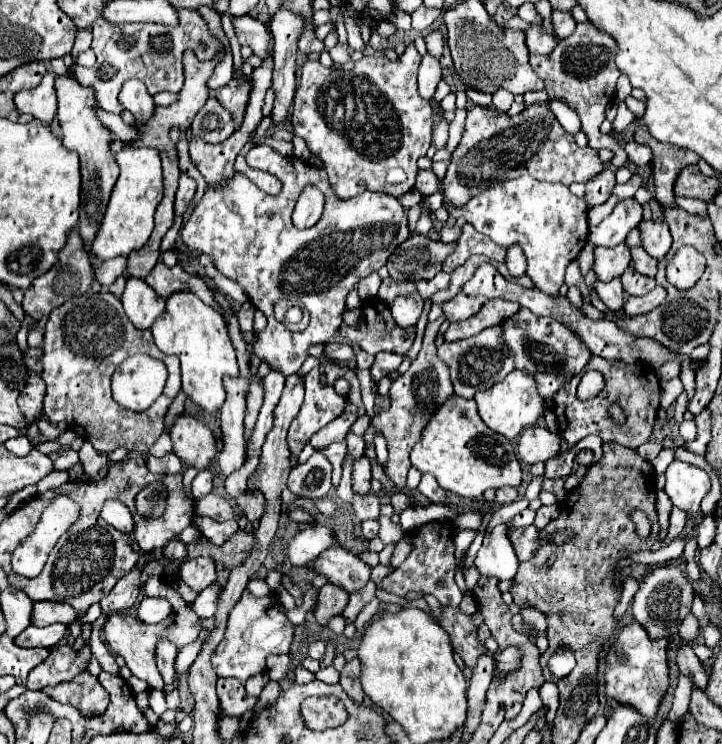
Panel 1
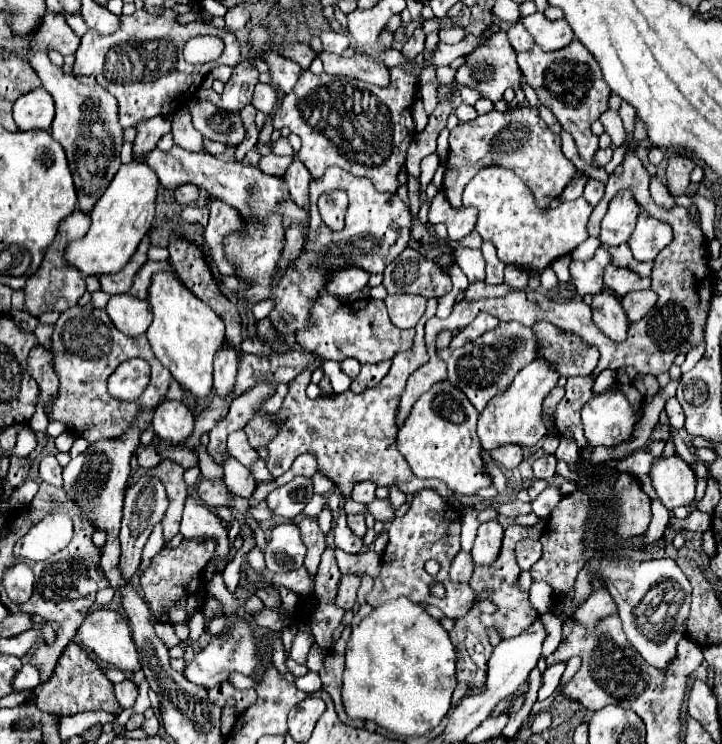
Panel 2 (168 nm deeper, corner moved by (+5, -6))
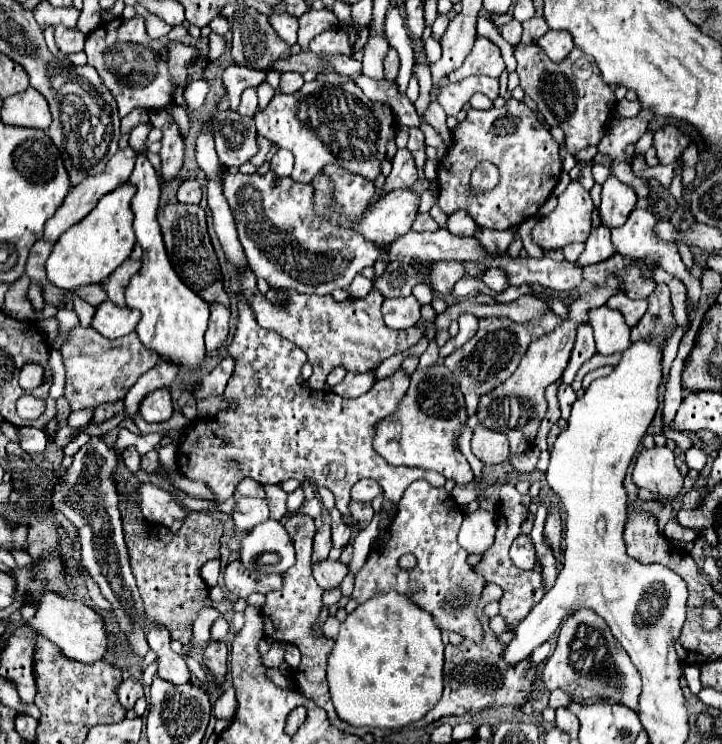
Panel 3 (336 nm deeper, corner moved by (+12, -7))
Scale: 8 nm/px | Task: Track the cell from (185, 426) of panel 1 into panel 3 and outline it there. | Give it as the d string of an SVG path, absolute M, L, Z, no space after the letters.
M166 388L148 394L140 404L140 416L146 422L166 422L172 414L174 414L174 408L170 400L170 392Z

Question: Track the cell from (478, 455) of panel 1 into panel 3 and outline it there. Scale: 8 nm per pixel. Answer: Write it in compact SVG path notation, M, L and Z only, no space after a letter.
M436 364L424 372L412 372L410 388L400 402L398 412L380 420L376 426L374 448L392 466L434 470L448 480L454 480L456 486L466 486L474 480L470 464L458 448L458 438L466 426L466 420L468 412L456 378L448 372L448 368Z

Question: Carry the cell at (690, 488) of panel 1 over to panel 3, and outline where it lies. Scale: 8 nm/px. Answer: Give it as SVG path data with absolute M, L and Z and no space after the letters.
M670 448L642 450L632 472L634 484L660 496L662 502L674 500L682 490L682 474L674 464L674 452Z

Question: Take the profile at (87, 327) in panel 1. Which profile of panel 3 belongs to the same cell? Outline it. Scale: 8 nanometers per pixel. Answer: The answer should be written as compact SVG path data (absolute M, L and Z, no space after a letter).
M76 326L70 330L68 338L60 346L60 354L66 366L66 386L64 386L64 398L68 400L70 408L76 410L94 410L100 404L124 400L126 392L136 384L136 380L152 370L160 356L156 352L144 348L144 344L138 340L136 332L110 340L100 336L92 326Z

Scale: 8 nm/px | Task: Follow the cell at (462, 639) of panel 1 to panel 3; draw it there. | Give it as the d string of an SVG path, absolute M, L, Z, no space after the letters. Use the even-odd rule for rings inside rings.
M488 583L482 591L476 611L482 622L482 642L472 642L472 640L462 640L462 644L448 644L446 646L446 662L444 662L444 694L440 698L440 702L432 708L432 712L428 712L424 716L424 720L420 720L420 724L412 724L410 728L422 728L434 720L440 720L442 716L450 716L450 714L474 714L486 706L504 706L504 704L518 704L522 706L530 694L530 686L532 680L536 678L536 668L530 666L530 662L526 660L524 664L520 664L520 668L508 668L504 664L504 660L500 660L500 648L504 648L504 644L500 644L496 640L496 634L488 628L488 618L484 616L483 609L486 604L491 601L499 601L502 597L502 589L494 584ZM510 678L512 678L512 686L510 686ZM510 688L514 688L516 696L514 700L510 698Z

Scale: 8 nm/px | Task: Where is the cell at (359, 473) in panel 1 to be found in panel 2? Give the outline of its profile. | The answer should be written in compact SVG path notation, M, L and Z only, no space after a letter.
M361 481L353 487L353 501L359 501L359 503L371 503L375 501L375 489L377 485L371 483L371 481Z

